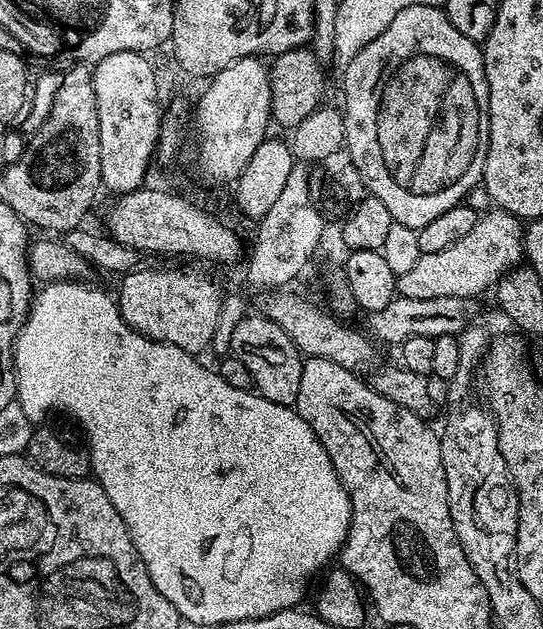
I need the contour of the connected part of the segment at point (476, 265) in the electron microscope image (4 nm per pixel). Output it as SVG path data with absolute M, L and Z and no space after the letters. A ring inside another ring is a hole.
M499 208L489 211L489 214L481 213L477 217L474 228L470 228L462 240L454 240L454 244L450 244L450 248L442 248L442 252L421 254L410 272L402 272L396 279L399 297L435 300L437 296L454 296L472 300L475 294L480 294L483 290L491 291L507 270L521 265L526 258L525 227L521 219Z

